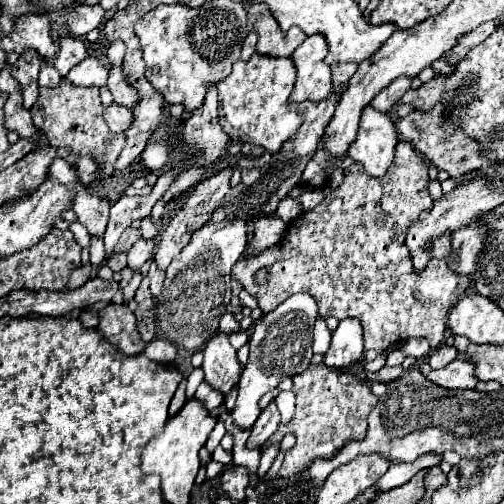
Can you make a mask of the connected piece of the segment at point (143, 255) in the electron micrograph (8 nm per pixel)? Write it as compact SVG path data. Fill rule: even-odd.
M151 239L135 241L135 245L127 253L127 267L131 267L131 271L139 271L143 267L143 263L153 257L153 247L155 247L155 243Z

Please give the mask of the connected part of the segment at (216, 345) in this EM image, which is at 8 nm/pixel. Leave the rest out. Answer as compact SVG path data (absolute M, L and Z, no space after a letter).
M217 333L203 347L203 371L205 381L219 389L223 395L229 395L231 389L239 383L241 363L237 359L237 351L229 343L229 335Z

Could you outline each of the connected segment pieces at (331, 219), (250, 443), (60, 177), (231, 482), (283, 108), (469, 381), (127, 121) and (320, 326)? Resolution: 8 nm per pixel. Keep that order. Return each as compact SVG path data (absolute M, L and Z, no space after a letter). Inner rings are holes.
M399 143L395 147L395 159L381 179L365 175L359 171L359 163L353 163L349 169L345 169L343 183L337 189L331 189L315 209L305 211L295 221L291 221L283 239L275 247L259 255L239 259L231 269L231 277L257 299L263 313L273 311L289 295L305 291L317 301L321 317L337 317L339 321L347 317L359 319L365 329L365 351L387 349L411 337L425 337L431 343L431 349L437 349L445 339L449 309L453 309L463 297L471 277L455 275L449 269L449 261L445 261L451 249L451 233L445 233L445 237L437 237L437 241L433 241L429 249L433 261L429 261L425 271L413 273L413 261L409 257L409 249L405 249L405 233L409 231L409 225L421 215L421 211L433 205L427 185L427 165L409 143ZM259 267L269 269L269 279L265 285L253 283L253 275Z
M271 401L259 415L259 419L255 421L255 425L251 427L249 439L247 439L247 447L249 449L259 449L261 439L269 439L279 427L279 411L275 407L275 401Z
M55 157L53 165L49 165L49 177L57 177L57 181L61 181L63 185L73 185L73 181L77 179L73 167L65 163L61 157Z
M227 467L221 475L221 489L237 501L245 499L245 487L249 485L249 477L241 477L241 469L245 467Z
M253 53L249 61L237 61L231 75L217 83L221 129L241 143L261 145L269 153L275 153L301 125L301 117L291 101L293 85L295 65L289 57L265 57Z
M455 359L447 367L431 371L427 375L427 379L433 381L435 385L447 387L447 389L475 389L475 385L479 381L475 375L473 361L465 361L465 359Z
M111 103L111 105L105 109L103 117L105 117L105 123L109 125L109 129L115 131L115 133L123 133L123 131L131 125L131 121L133 121L131 109L129 109L129 107L121 107L121 105L117 105L117 103Z
M317 319L315 321L315 331L313 331L313 351L315 353L325 353L325 349L329 349L331 343L331 331L327 329L325 319Z

